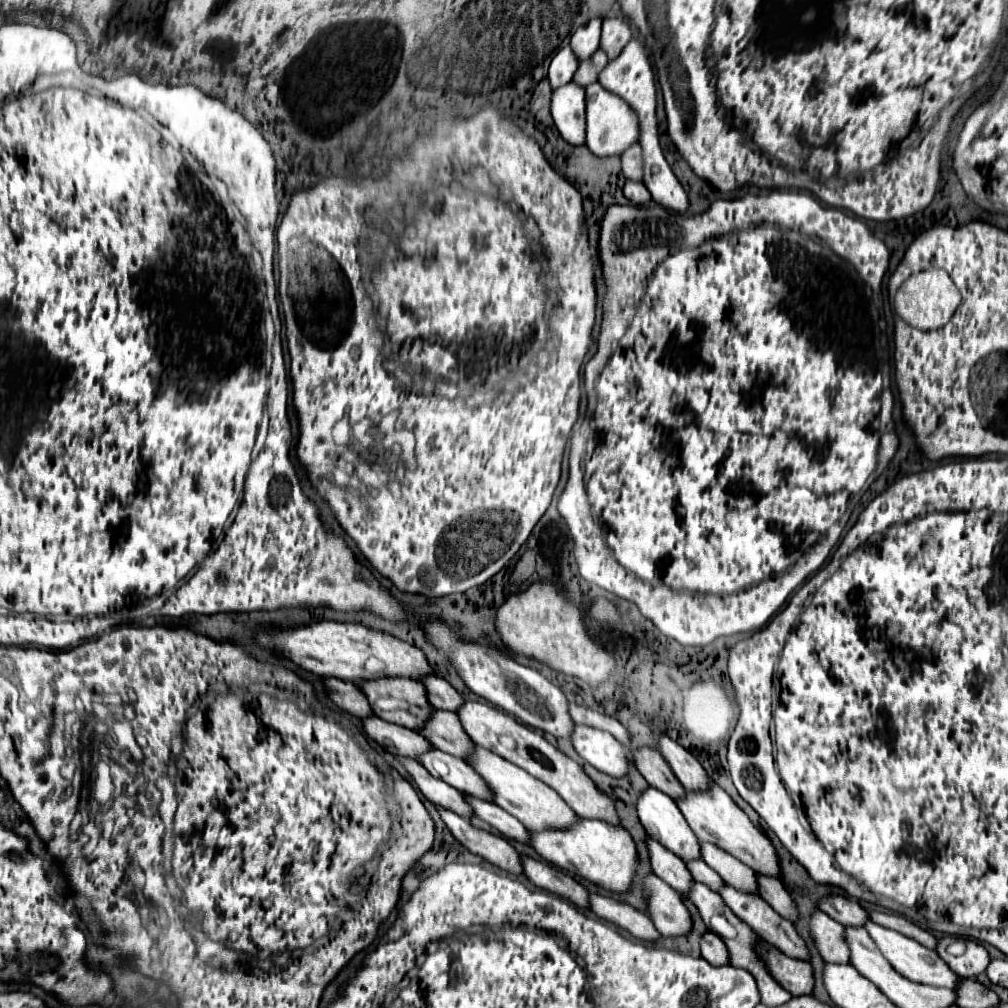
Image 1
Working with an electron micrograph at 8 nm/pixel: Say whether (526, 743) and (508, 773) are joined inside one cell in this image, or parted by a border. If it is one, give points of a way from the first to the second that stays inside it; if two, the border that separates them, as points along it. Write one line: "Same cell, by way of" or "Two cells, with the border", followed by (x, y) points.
Two cells, with the border (479, 746), (495, 752), (498, 756), (502, 756), (508, 762), (516, 764), (516, 766), (526, 770), (534, 778), (548, 785)

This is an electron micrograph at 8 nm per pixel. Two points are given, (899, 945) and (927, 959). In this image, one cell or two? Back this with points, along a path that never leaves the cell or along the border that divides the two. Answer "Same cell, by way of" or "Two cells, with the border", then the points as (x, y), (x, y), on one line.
Same cell, by way of (927, 955)

